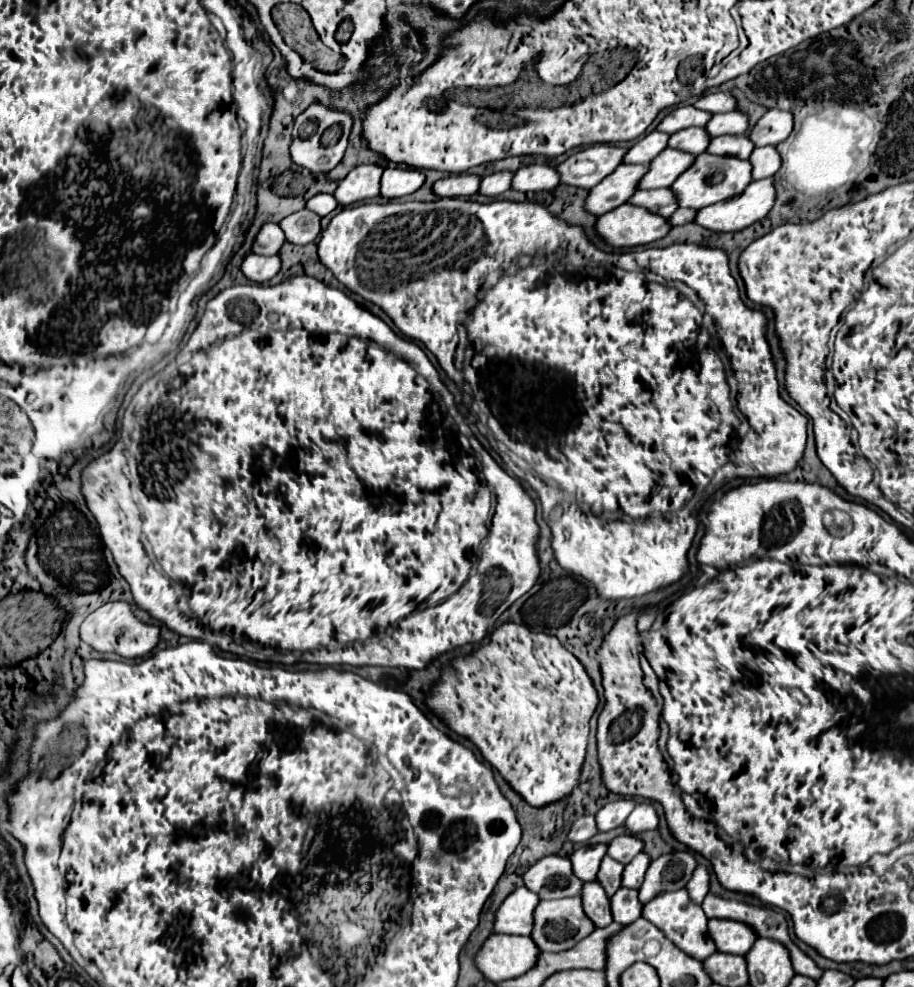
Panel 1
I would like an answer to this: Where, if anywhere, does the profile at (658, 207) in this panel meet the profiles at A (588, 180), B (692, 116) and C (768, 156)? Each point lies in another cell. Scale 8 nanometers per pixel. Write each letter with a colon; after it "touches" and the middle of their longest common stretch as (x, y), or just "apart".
A: apart
B: apart
C: apart

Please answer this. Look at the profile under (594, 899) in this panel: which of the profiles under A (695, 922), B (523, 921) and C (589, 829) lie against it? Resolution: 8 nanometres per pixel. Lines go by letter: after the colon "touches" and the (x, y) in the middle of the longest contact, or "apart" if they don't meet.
A: apart
B: apart
C: apart

